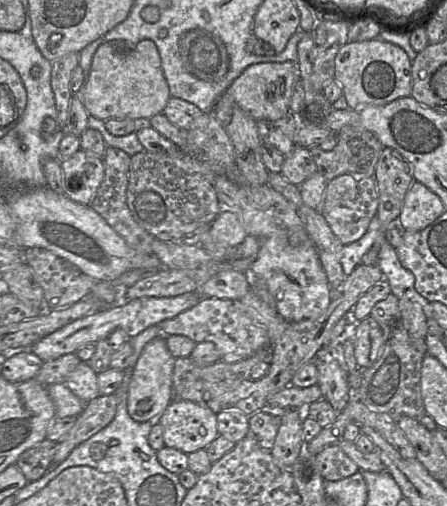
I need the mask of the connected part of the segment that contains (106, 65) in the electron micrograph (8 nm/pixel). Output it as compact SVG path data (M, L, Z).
M143 40L138 44L110 41L101 44L93 55L86 83L76 95L89 115L108 119L150 119L162 114L170 99L161 59L155 43Z

